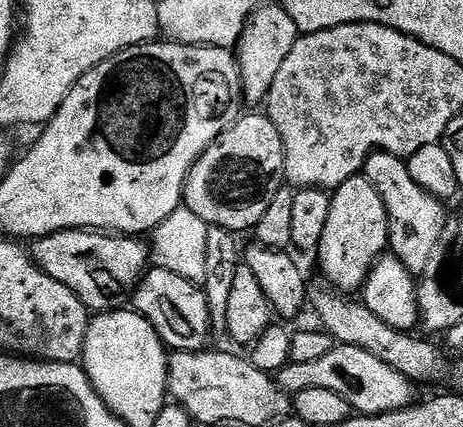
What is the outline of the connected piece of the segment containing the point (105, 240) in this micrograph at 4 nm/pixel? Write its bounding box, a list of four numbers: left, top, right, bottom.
[32,229,151,311]

